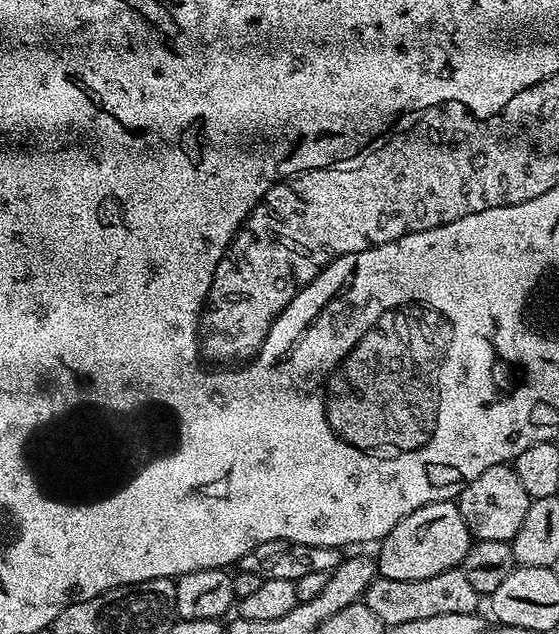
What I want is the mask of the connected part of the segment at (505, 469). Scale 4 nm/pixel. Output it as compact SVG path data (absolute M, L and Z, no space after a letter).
M496 464L491 470L483 470L483 474L465 487L459 497L463 522L467 522L473 540L512 541L527 514L529 502L527 490L523 490L519 476L509 464Z

